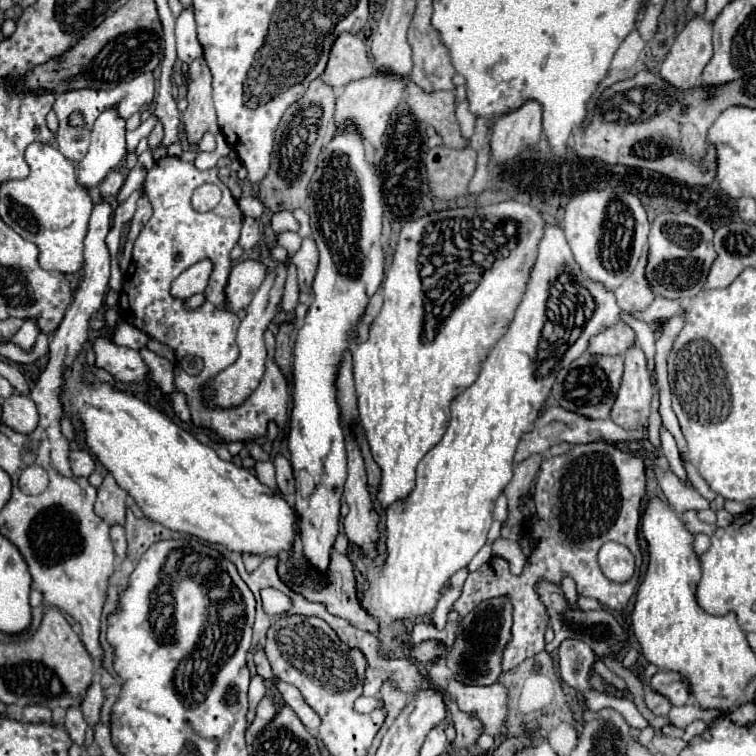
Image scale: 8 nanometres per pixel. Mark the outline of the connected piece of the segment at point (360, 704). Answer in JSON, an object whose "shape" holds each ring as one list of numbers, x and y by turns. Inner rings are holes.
{"shape":[[358,697,356,699,356,703,354,703,354,707,360,711,360,713,370,713,370,711,374,711,376,707,380,707,382,705,382,699,378,699,378,697]]}

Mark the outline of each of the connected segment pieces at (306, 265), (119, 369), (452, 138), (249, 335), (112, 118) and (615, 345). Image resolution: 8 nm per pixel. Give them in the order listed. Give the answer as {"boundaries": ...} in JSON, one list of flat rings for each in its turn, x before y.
{"boundaries":[[[306,237,302,241,302,247,298,249,298,253,294,255,292,261,298,267,300,291,310,293,312,291,312,281,314,281,314,275,316,275,316,269,318,269,318,249,316,249,316,243,314,243,312,237]],[[108,327,104,335,94,339,94,353,96,353,96,367,98,369,106,369,108,373,114,375,114,379,124,381,124,383,140,383,144,381,148,367,142,361,140,353,136,349,130,347,122,347,116,345,112,341,116,329]],[[408,81,408,105,420,121,432,125,440,133,446,147,464,149,470,145,470,139,460,133,460,123,454,115,452,91,436,91,426,95,420,87,414,87,414,83]],[[278,265,262,283,262,287,258,289,258,293,254,295,252,303,246,307,246,317,242,319,240,327,238,327,238,347,240,347,240,357,236,359,234,365,226,367,224,371,220,371,216,377,212,377,210,381,206,381,206,385,202,387,202,401,206,407,210,409,228,409,228,407,238,407,242,405,248,395,258,387,262,375,264,375,264,361,266,361,266,347,264,347,264,331,268,327,268,323,272,321,278,303,282,301,282,293,284,293,284,281,286,281,286,265]],[[118,107,100,113,92,127,92,143,78,167,78,181,90,189,126,157,126,119,118,115]],[[616,323,602,333,594,335,588,345,588,353,592,355,620,355,634,343,634,331,626,323]]]}

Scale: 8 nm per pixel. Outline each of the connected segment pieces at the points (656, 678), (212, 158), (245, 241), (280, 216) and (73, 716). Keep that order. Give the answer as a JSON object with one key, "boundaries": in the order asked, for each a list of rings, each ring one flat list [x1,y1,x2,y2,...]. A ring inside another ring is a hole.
{"boundaries":[[[658,671,656,675,652,675,650,689,664,695,672,705,684,705,690,697,686,679,672,671]],[[198,151,196,159,194,159,194,167,200,169,200,171,206,171,206,169,214,169,218,163,216,155,214,153,204,153,204,151]],[[245,217,240,233,239,245,248,250,253,248,260,239,259,227,255,219]],[[280,211,272,217,272,229,274,229,274,233,284,233,284,231,296,233,300,229,300,223,290,211]],[[68,709,66,713,66,723,64,723,70,739,76,743,76,745,84,745,84,731,86,731,86,721,82,717,82,711,80,709]]]}

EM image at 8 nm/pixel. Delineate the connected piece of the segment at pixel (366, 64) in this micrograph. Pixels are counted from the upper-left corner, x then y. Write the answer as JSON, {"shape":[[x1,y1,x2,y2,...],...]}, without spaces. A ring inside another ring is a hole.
{"shape":[[342,33,330,49,328,65,320,79,334,89,342,89,350,81,362,79,372,73,374,67,366,55,366,45,360,41,358,35]]}

